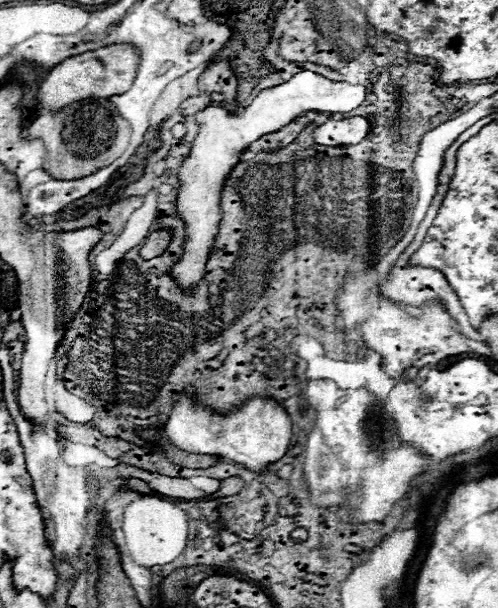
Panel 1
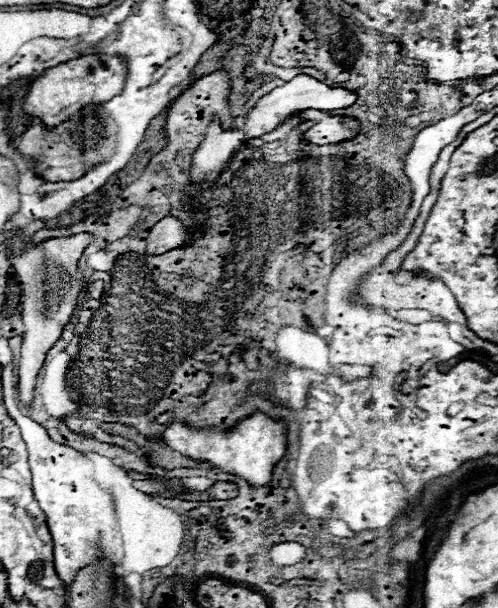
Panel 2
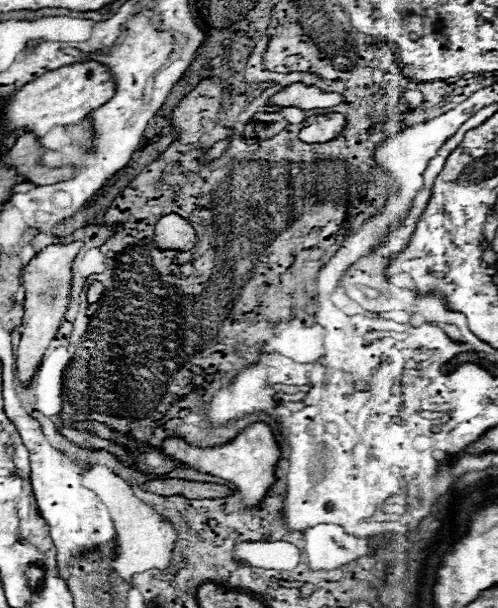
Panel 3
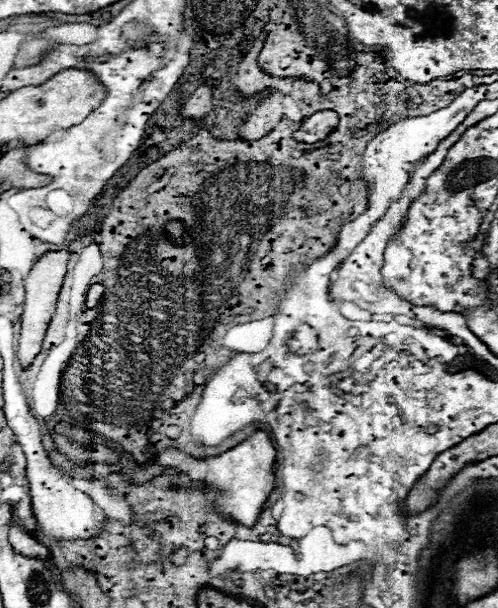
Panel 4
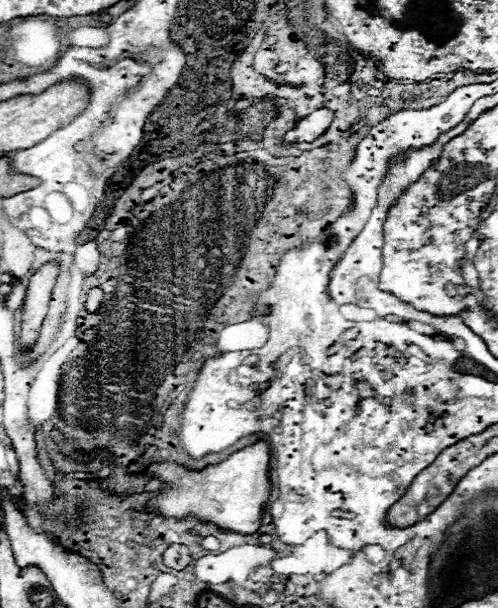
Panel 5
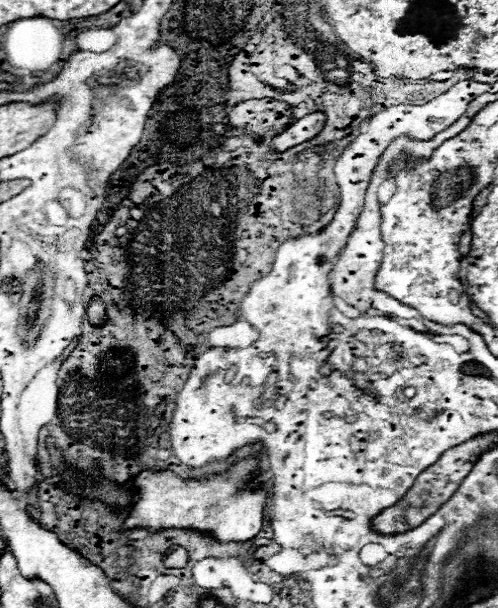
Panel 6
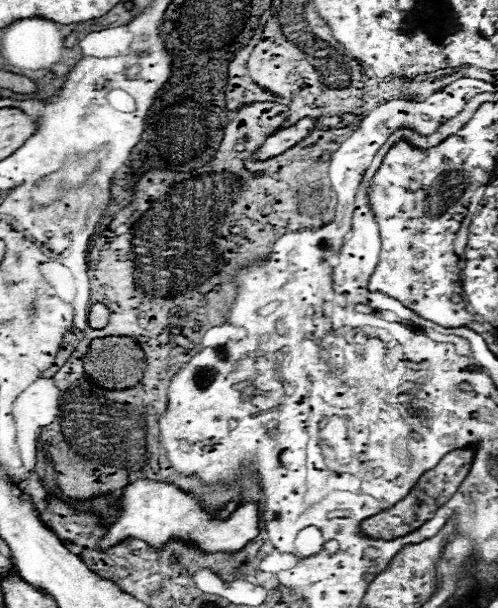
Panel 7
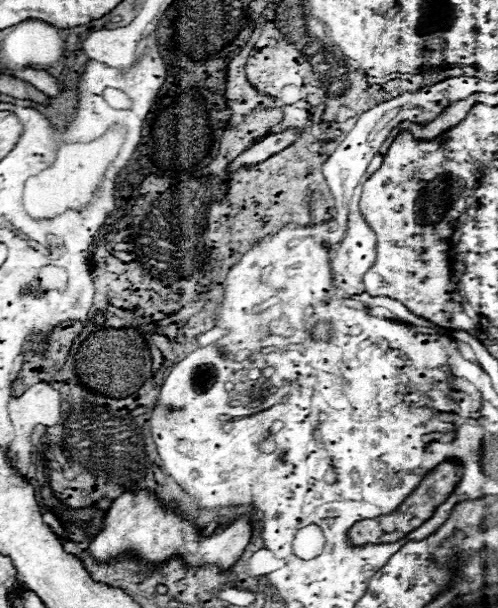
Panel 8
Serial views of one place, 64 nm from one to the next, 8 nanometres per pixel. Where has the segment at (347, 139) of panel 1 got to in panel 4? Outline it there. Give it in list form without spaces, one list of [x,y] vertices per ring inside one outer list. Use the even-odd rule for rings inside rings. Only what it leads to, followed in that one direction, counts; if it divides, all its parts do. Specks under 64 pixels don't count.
[[[324,110],[324,112],[316,112],[308,118],[302,120],[302,126],[294,132],[294,138],[298,142],[306,142],[306,144],[314,144],[324,140],[326,136],[330,136],[336,126],[338,126],[338,114],[334,110]]]

